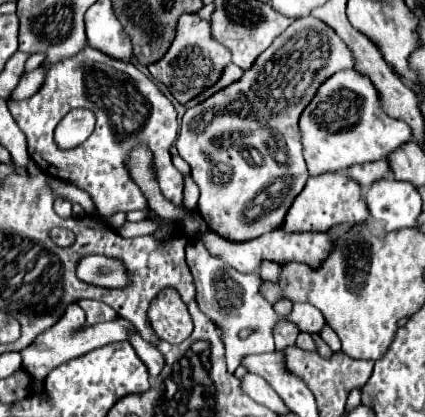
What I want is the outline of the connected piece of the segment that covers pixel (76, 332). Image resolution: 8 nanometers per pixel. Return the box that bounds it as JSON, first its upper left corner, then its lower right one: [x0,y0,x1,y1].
[21,303,135,379]

